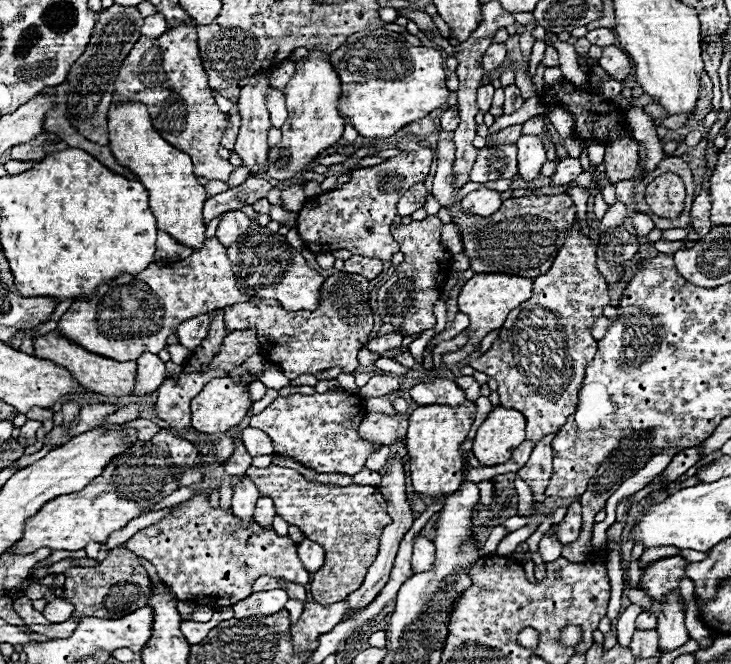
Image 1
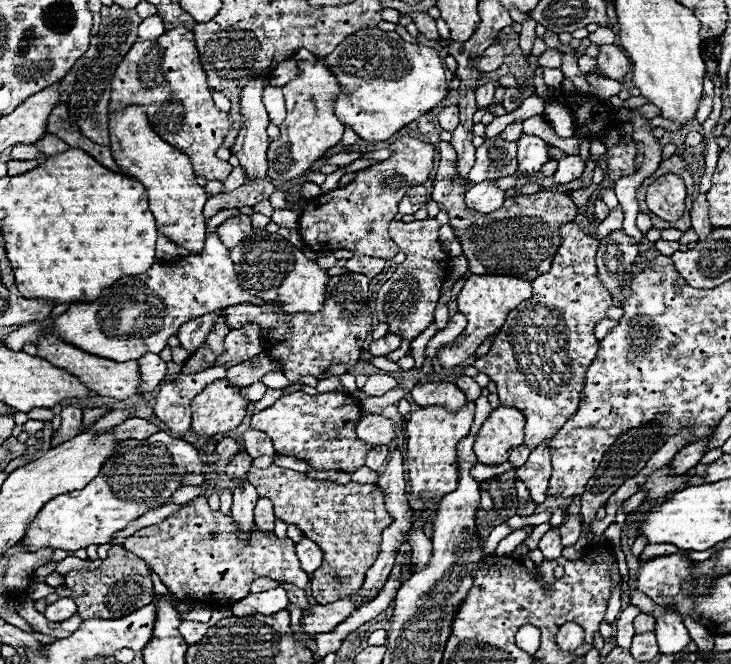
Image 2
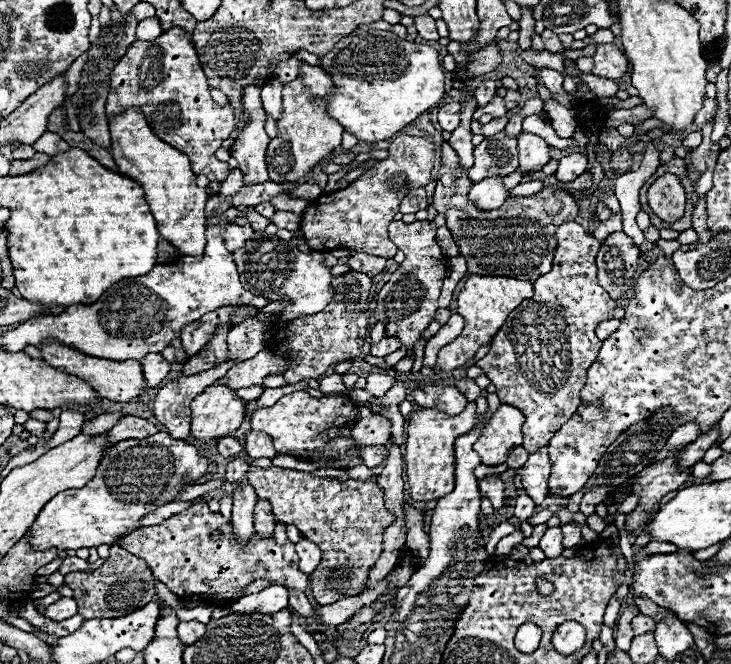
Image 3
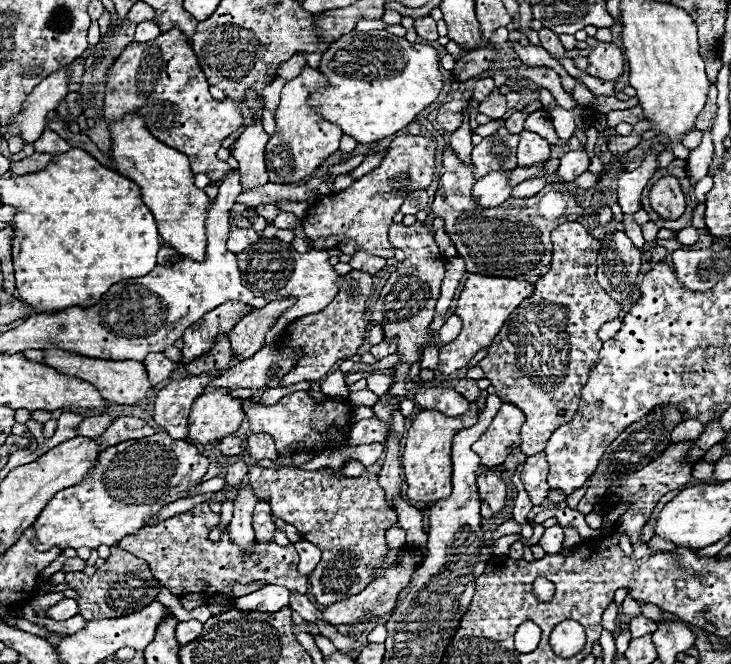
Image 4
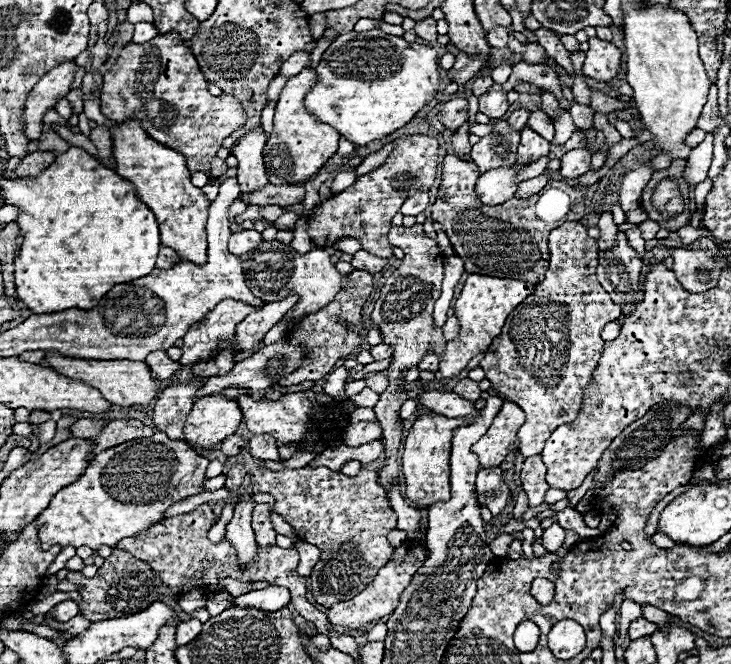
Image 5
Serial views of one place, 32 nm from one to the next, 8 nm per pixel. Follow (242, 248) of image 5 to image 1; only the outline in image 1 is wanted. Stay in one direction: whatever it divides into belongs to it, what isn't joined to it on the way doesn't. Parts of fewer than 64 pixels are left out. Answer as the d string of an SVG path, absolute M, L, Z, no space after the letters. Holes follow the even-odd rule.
M240 210L226 212L226 214L222 214L222 220L216 228L216 238L224 246L230 246L234 240L238 240L238 236L242 236L248 230L248 226L250 226L250 220Z

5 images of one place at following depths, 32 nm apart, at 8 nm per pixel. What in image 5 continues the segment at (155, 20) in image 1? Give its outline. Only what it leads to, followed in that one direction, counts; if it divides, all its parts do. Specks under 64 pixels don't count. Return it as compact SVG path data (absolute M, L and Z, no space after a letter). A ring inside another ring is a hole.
M140 22L140 24L136 24L132 42L134 42L134 44L144 44L144 42L156 38L156 36L158 36L158 28L156 28L152 22Z

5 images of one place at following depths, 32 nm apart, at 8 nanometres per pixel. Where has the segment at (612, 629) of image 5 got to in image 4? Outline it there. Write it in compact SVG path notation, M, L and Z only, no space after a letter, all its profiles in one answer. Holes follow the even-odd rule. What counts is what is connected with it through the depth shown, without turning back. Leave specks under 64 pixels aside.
M612 602L612 604L606 608L604 616L602 616L602 626L604 626L606 630L614 632L614 630L618 628L618 624L616 624L616 620L618 620L618 614L620 614L620 608L618 608L618 604L616 604L616 602Z

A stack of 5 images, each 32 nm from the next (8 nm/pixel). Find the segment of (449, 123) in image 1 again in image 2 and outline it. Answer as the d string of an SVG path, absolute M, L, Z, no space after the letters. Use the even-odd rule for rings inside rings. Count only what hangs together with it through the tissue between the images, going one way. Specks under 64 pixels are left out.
M448 106L448 108L444 108L444 110L438 114L438 122L440 122L442 130L452 132L452 130L460 124L460 120L458 120L458 106Z

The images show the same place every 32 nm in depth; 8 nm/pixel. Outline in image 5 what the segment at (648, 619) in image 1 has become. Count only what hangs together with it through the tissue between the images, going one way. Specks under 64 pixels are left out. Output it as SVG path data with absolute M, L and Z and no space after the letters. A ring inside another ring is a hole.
M636 618L630 622L630 628L628 628L628 634L632 640L636 638L642 638L642 636L650 636L658 630L658 626L654 622L648 622L646 618Z

